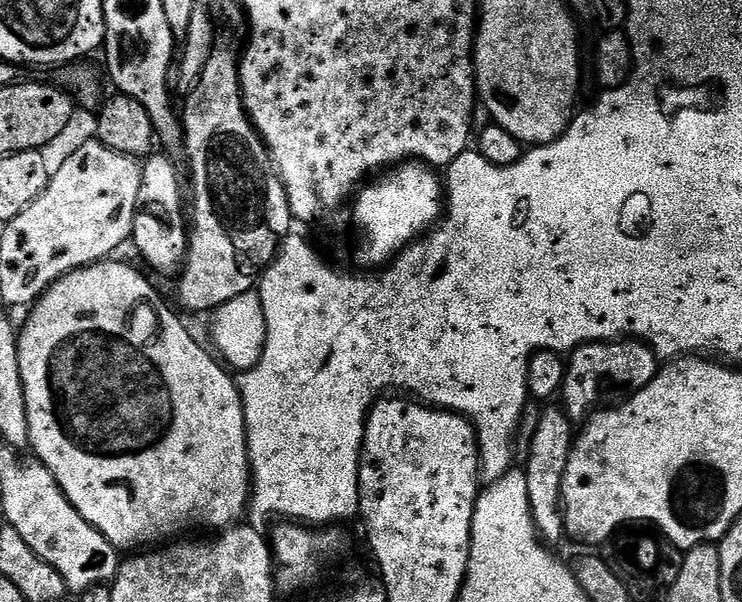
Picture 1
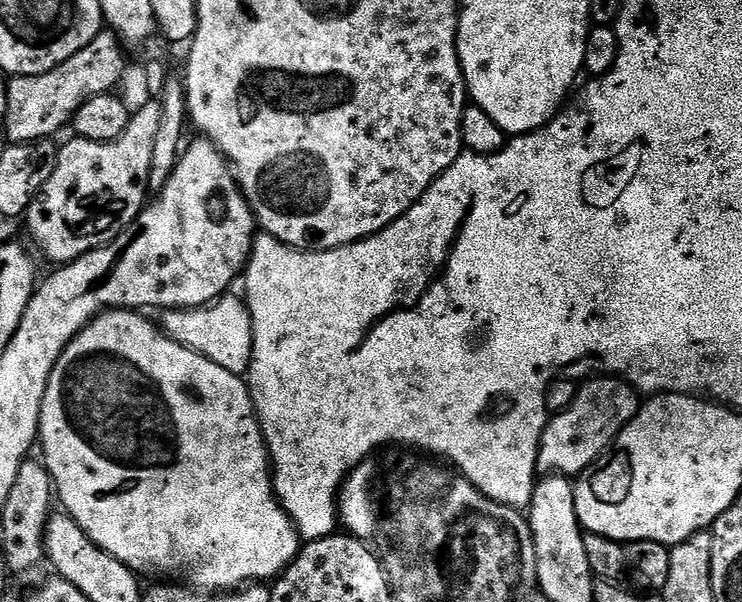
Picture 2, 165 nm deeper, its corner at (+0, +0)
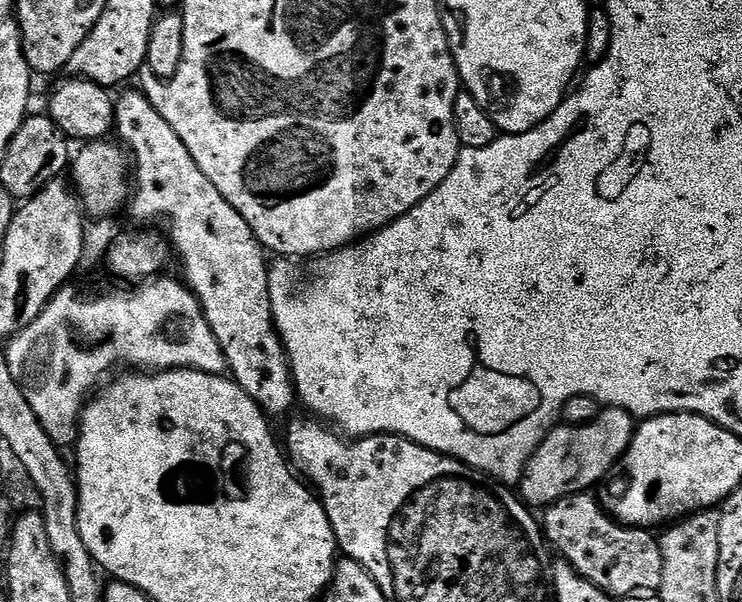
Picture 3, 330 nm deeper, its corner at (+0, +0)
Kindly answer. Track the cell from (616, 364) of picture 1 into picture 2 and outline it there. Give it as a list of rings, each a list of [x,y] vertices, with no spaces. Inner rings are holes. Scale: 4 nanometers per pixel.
[[[597,374],[585,379],[576,389],[574,402],[570,402],[566,411],[555,413],[544,428],[544,433],[540,439],[538,458],[536,459],[537,473],[559,474],[575,478],[580,473],[585,472],[595,460],[600,459],[611,448],[621,430],[640,413],[641,403],[641,393],[618,376]]]

